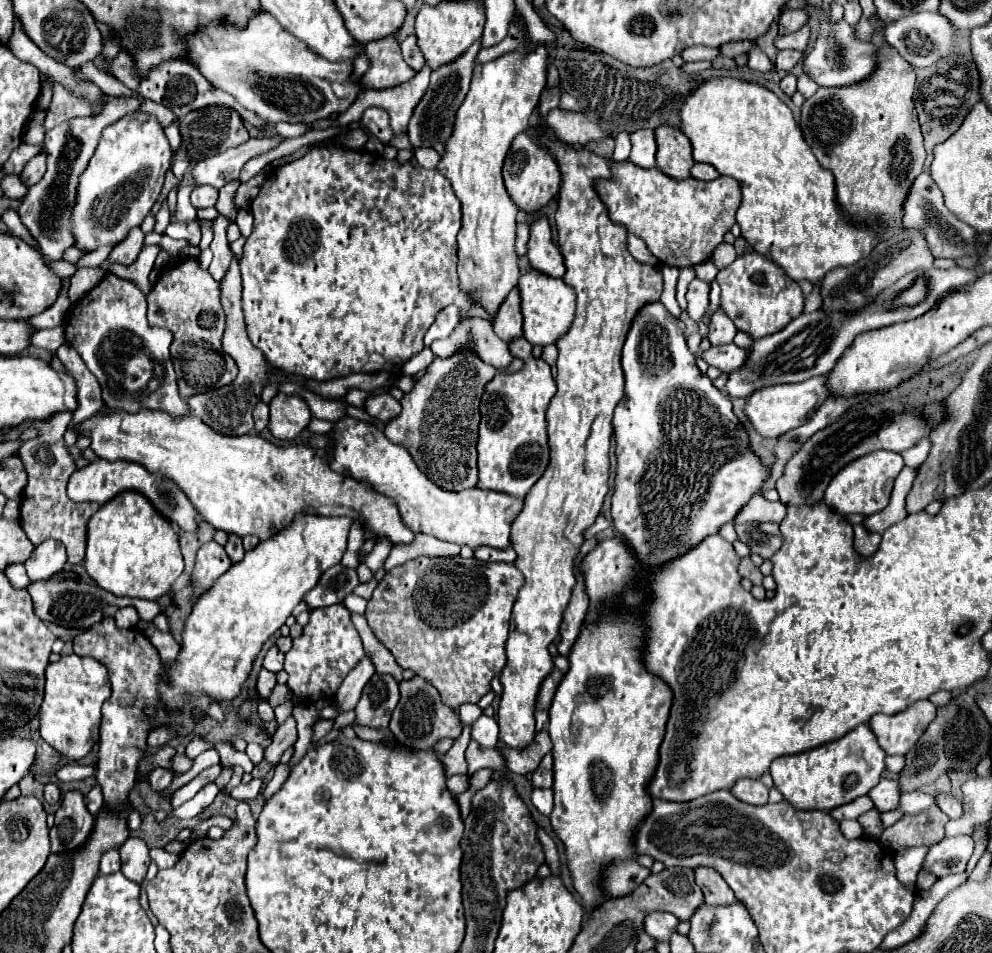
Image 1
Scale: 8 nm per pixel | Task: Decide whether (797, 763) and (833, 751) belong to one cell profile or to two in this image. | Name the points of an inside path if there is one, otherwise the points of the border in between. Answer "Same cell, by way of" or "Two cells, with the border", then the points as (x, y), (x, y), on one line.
Same cell, by way of (804, 775), (815, 777)

